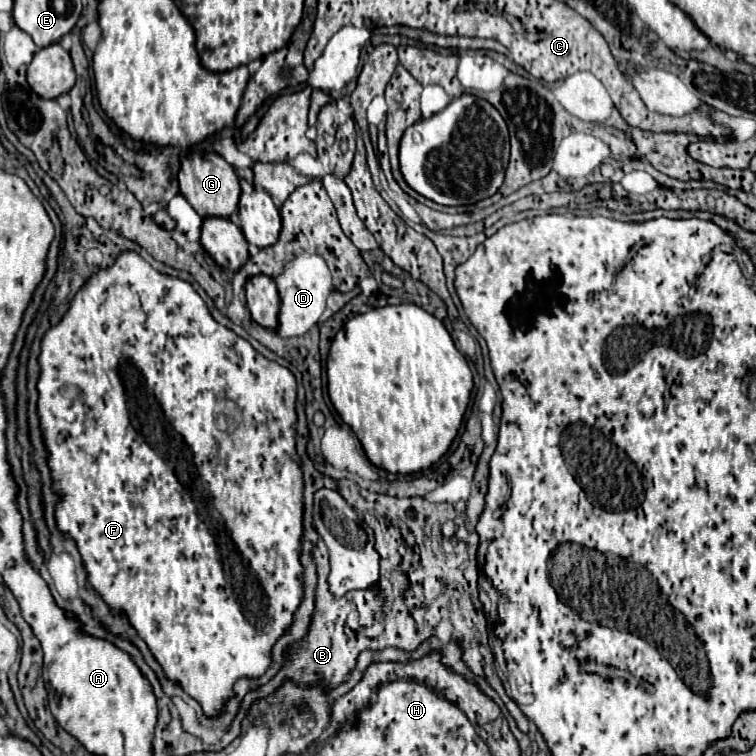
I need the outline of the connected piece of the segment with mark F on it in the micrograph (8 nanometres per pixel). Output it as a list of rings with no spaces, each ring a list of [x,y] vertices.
[[[119,253],[119,257],[115,259],[115,263],[107,269],[99,269],[99,273],[95,273],[95,277],[91,277],[91,281],[87,281],[87,285],[83,285],[83,289],[79,289],[75,293],[75,297],[69,303],[69,309],[65,311],[65,315],[61,317],[61,321],[55,327],[49,327],[47,333],[41,339],[41,353],[37,357],[39,361],[39,381],[37,381],[37,391],[39,391],[39,401],[37,401],[37,415],[39,415],[39,427],[43,433],[43,443],[49,451],[49,459],[47,463],[51,465],[51,479],[53,479],[53,491],[55,495],[59,495],[61,499],[55,505],[55,521],[57,521],[57,531],[67,535],[69,539],[75,541],[79,555],[83,559],[85,571],[87,571],[87,581],[89,585],[95,589],[95,593],[111,607],[113,615],[127,615],[131,627],[139,633],[139,637],[147,643],[147,647],[151,649],[153,657],[157,659],[157,663],[161,665],[165,677],[173,683],[179,683],[183,687],[183,691],[187,695],[191,695],[203,709],[203,713],[207,717],[219,717],[225,711],[225,703],[227,699],[235,697],[233,685],[235,681],[247,677],[247,679],[259,679],[265,675],[267,671],[267,661],[271,661],[271,649],[275,645],[277,639],[281,639],[289,627],[293,625],[293,615],[299,609],[305,589],[303,589],[303,565],[301,565],[301,549],[303,549],[303,467],[301,467],[301,457],[297,453],[297,411],[295,411],[295,401],[297,401],[297,379],[295,375],[287,369],[281,367],[275,361],[265,359],[261,353],[257,353],[253,349],[253,345],[249,341],[245,341],[243,337],[239,337],[235,331],[219,325],[205,301],[199,297],[199,293],[193,289],[191,283],[179,279],[179,277],[171,277],[165,273],[155,271],[143,257],[139,257],[139,253]]]

